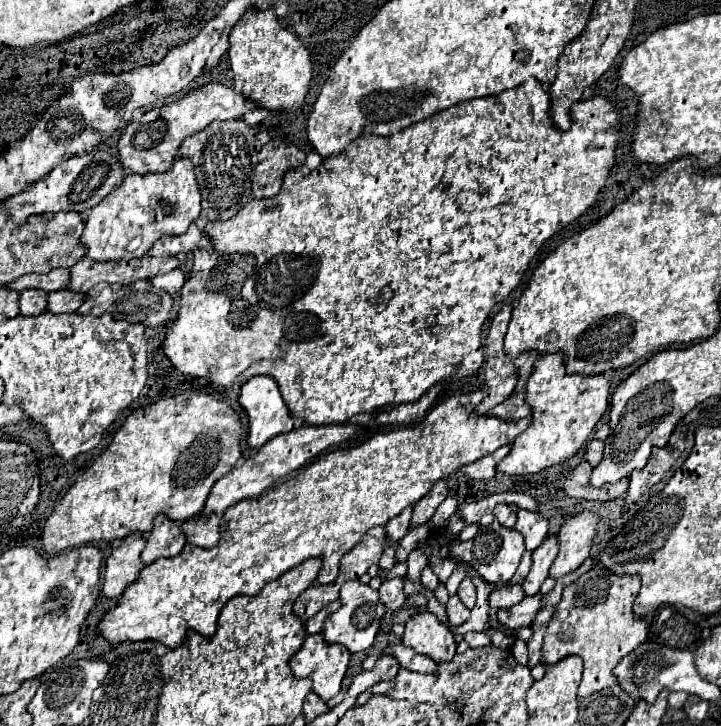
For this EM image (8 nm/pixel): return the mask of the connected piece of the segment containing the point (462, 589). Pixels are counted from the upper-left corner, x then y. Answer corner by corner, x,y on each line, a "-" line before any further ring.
465,578
461,584
459,584
459,590
457,590
457,596
461,598
461,602
467,606
467,608
473,608
475,606
475,586
469,578

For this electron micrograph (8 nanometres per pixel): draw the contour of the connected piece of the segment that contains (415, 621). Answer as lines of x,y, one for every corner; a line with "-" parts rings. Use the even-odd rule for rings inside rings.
429,610
417,612
405,622
405,634
401,640
405,646
433,658
435,662
453,660
457,648
449,628
445,628

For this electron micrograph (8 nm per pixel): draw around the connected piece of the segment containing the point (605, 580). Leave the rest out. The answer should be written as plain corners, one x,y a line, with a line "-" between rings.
593,568
569,588
565,588
563,600
559,602
547,628
541,662
555,664
569,654
581,656
585,668
577,692
579,698
591,696
593,692
611,686
617,680
611,674
613,668
623,660
623,656
645,642
647,624
631,610
633,600
639,594
639,586
639,576
617,576
607,568

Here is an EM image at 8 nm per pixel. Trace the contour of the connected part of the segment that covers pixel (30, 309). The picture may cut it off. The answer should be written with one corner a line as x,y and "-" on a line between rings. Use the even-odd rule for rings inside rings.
27,288
25,292
19,292
19,306
23,316
37,316
45,312
47,294
37,288

